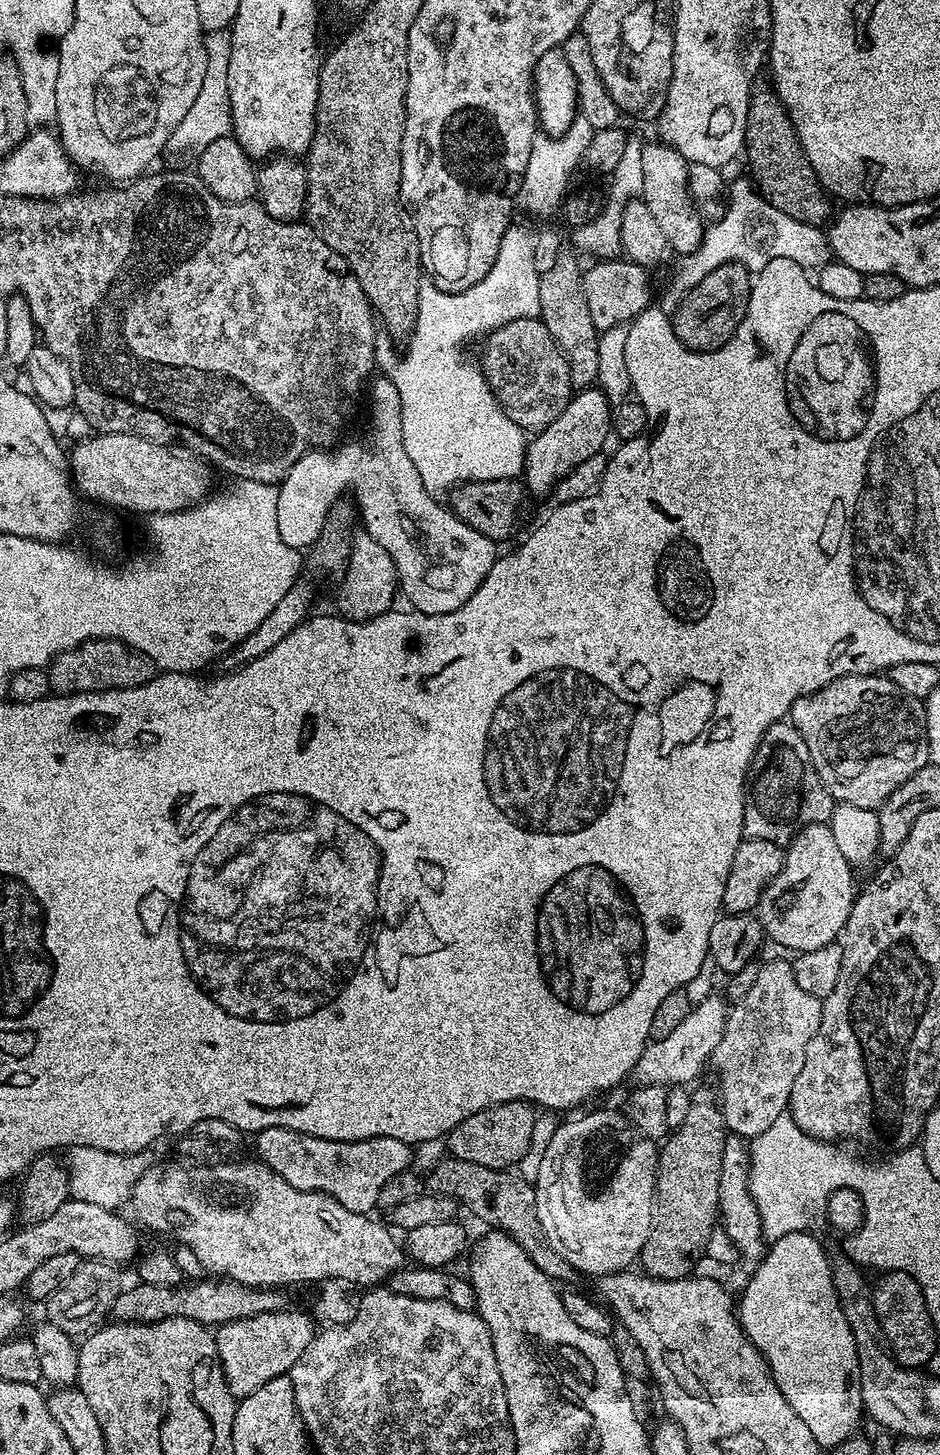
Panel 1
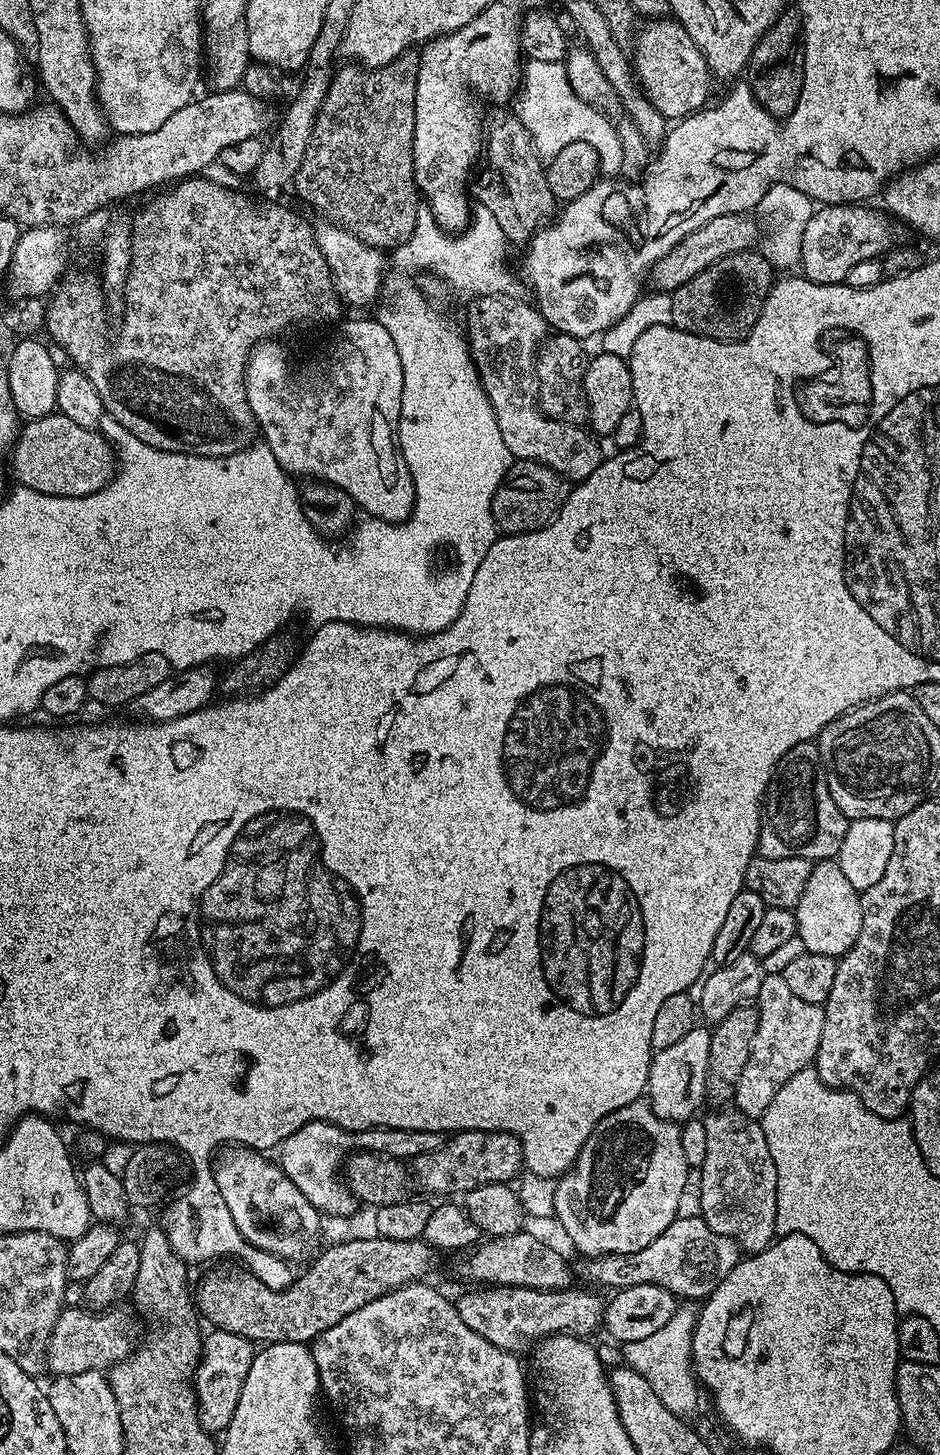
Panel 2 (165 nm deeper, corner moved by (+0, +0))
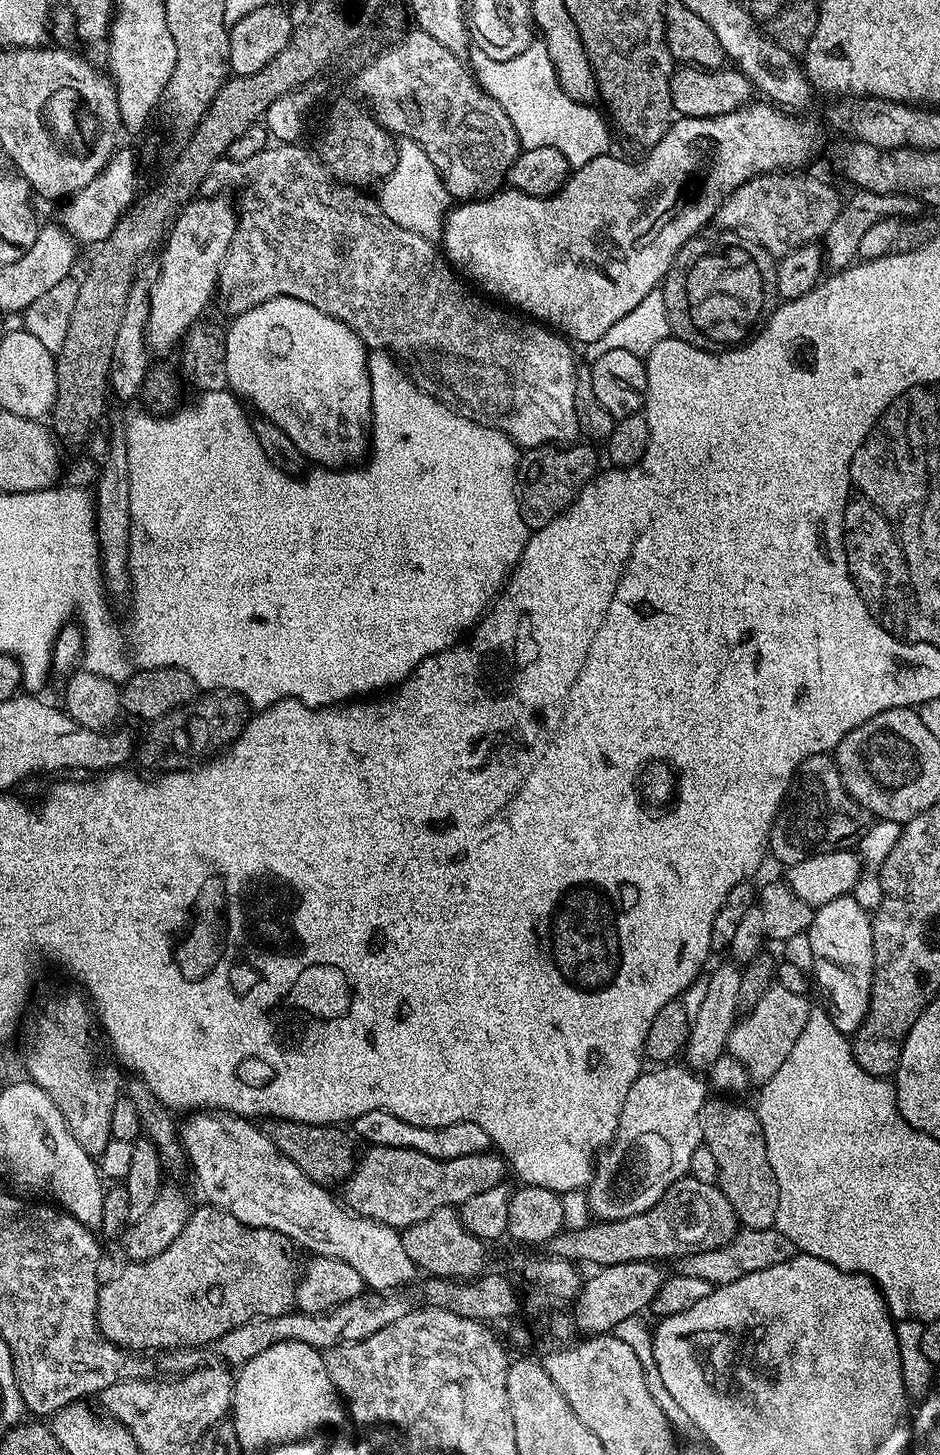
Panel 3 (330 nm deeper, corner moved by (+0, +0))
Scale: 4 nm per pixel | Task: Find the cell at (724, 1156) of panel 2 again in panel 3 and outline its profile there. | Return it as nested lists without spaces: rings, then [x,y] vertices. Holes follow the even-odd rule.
[[[714,1096],[707,1099],[700,1112],[702,1142],[717,1159],[720,1179],[718,1186],[734,1206],[737,1221],[750,1229],[775,1227],[778,1210],[778,1184],[766,1158],[765,1134],[755,1109]]]

